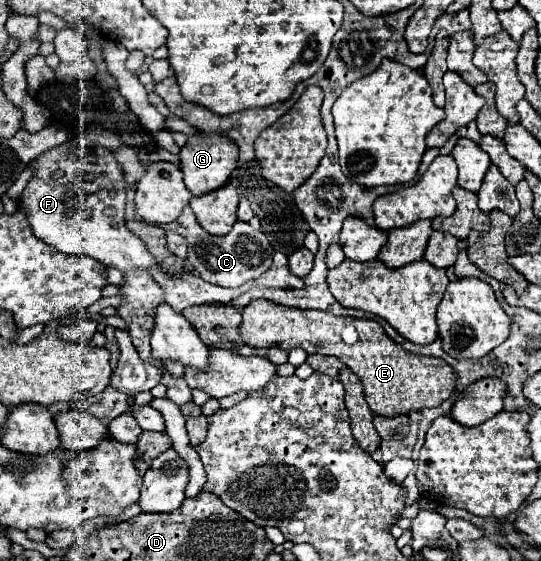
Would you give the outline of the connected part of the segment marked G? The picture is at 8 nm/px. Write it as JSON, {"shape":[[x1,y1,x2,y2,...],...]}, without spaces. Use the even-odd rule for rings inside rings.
{"shape":[[197,134,187,140,187,144,181,148,181,172,185,178,185,186,191,190,193,196,203,196,207,192,213,192,229,182,231,172,237,168,237,146,219,134]]}

